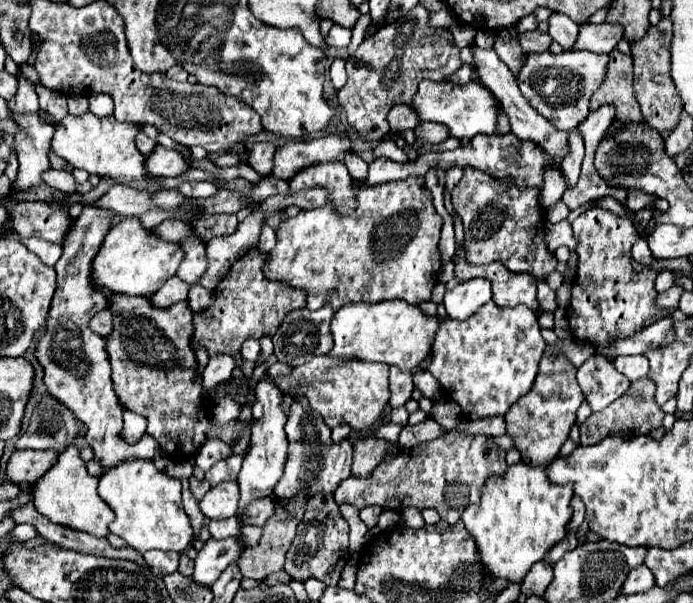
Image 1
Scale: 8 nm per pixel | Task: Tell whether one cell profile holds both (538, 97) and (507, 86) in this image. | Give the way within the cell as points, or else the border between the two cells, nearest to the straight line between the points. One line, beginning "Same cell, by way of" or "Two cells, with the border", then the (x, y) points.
Two cells, with the border (517, 78), (523, 97), (527, 99), (528, 104), (533, 109), (539, 112), (539, 115), (543, 116)

